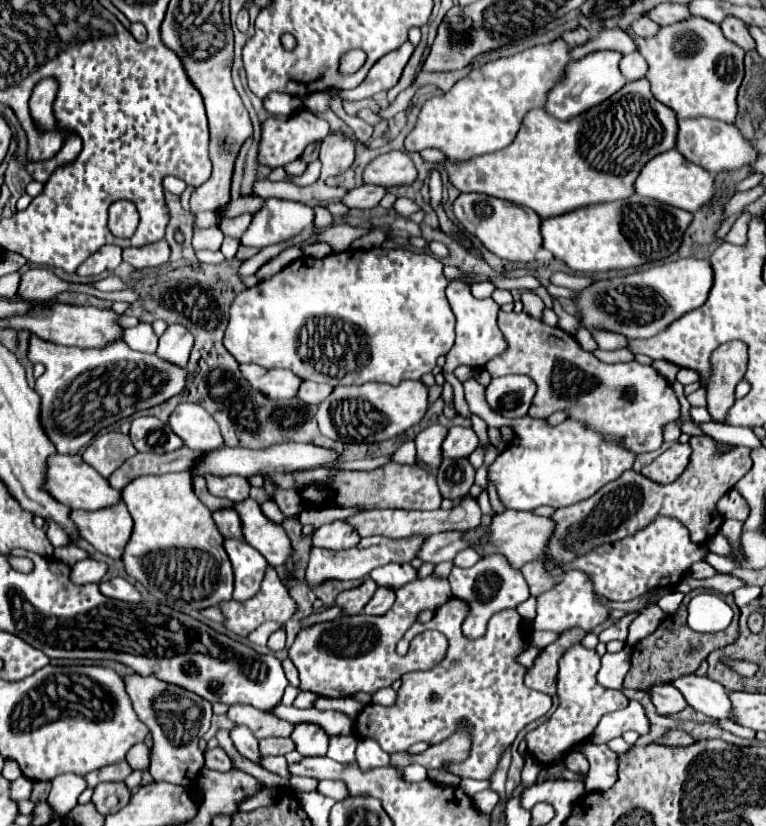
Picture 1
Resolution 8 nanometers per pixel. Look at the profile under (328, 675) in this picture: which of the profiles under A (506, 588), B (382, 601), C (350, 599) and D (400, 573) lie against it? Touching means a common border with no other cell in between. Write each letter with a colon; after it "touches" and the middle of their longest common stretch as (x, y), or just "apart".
A: touches (450, 586)
B: touches (386, 611)
C: touches (352, 614)
D: touches (406, 583)

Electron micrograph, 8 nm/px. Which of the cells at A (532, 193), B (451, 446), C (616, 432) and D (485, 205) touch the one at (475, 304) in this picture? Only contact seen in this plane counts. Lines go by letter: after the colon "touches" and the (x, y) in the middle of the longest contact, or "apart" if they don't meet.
A: apart
B: apart
C: touches (503, 337)
D: apart

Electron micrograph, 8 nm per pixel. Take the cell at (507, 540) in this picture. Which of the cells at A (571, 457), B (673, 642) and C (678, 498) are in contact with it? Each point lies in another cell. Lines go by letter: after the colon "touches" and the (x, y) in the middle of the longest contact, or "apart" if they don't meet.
A: touches (520, 509)
B: apart
C: touches (553, 532)

